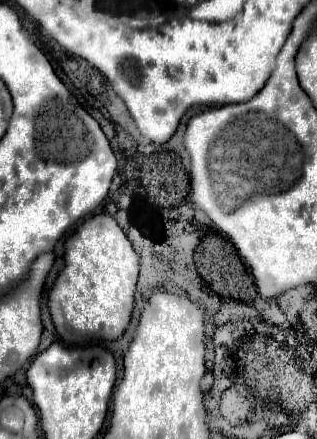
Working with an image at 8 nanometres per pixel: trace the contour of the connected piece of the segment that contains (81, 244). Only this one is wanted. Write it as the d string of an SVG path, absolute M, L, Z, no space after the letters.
M96 214L78 226L64 248L64 270L48 296L58 336L70 344L120 338L132 316L140 270L140 256L134 252L132 242L110 214Z

